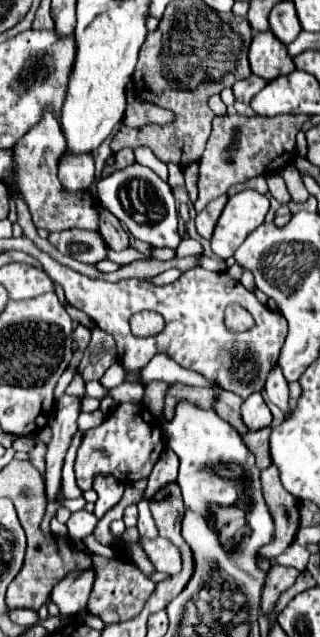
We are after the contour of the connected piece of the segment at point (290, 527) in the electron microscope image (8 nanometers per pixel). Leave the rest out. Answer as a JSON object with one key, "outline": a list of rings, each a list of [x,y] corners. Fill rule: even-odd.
{"outline":[[[270,465],[268,469],[262,471],[262,491],[264,491],[266,505],[272,513],[272,519],[276,523],[276,535],[274,535],[272,543],[262,549],[262,557],[272,559],[272,557],[278,557],[280,553],[284,553],[286,547],[294,541],[294,535],[300,525],[300,521],[298,521],[300,501],[282,487],[276,465]]]}

